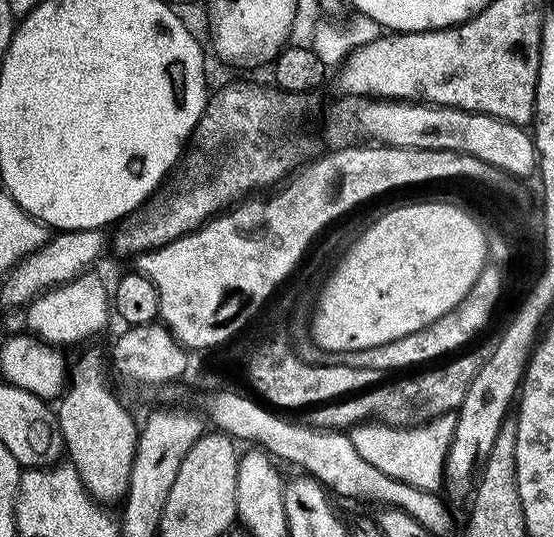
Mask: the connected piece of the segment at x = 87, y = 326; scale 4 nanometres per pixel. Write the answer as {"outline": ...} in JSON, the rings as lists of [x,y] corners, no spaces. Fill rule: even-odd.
{"outline":[[[86,272],[75,280],[71,280],[62,286],[54,286],[52,290],[47,290],[33,299],[28,306],[24,307],[25,322],[28,333],[38,337],[42,342],[47,342],[51,346],[66,348],[73,346],[76,342],[85,342],[88,338],[93,338],[109,322],[111,318],[111,290],[101,278],[96,278],[96,273]]]}

